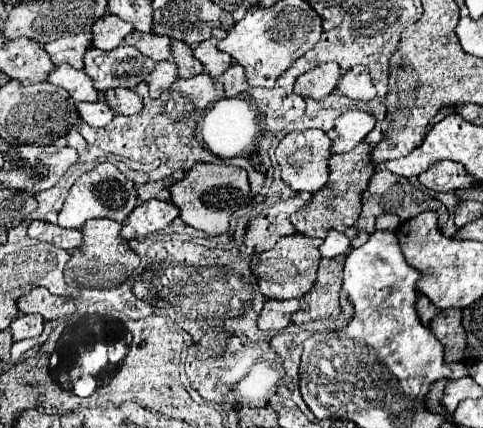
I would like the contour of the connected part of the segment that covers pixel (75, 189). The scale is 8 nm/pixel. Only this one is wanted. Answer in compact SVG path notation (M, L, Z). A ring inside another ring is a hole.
M99 163L91 171L85 171L81 177L75 179L75 183L69 189L69 195L63 203L63 209L59 211L57 225L59 227L81 227L85 221L95 217L107 217L113 221L123 221L127 213L133 211L137 205L137 189L135 185L125 179L125 175L111 163Z

